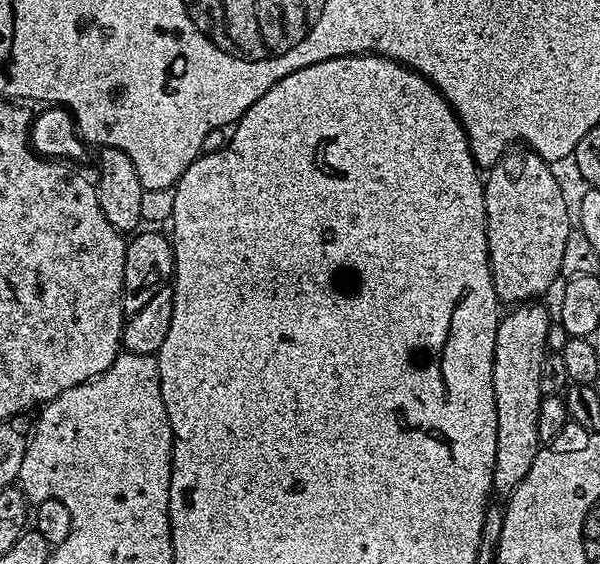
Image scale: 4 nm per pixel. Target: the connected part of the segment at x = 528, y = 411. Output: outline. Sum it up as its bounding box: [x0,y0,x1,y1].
[493,301,551,497]

